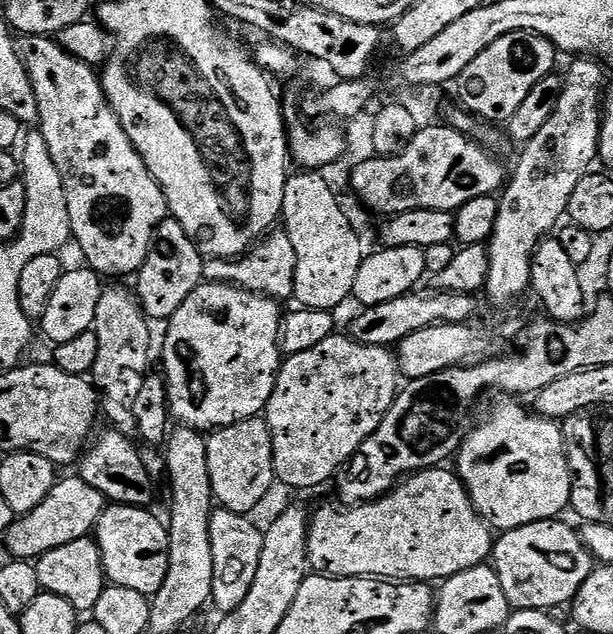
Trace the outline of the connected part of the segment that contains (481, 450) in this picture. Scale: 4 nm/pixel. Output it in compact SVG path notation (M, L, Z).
M504 402L508 403L498 404L485 423L477 422L469 430L454 459L476 512L496 533L563 516L572 501L572 470L561 424L528 412L523 402Z

